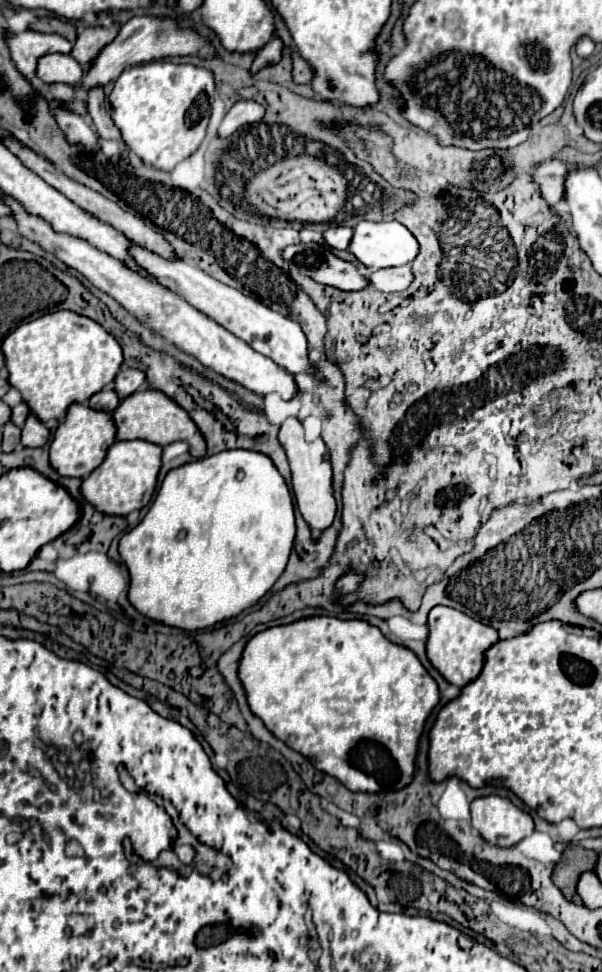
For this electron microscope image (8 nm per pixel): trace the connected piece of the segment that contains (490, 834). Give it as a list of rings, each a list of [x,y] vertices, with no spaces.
[[[485,796],[471,802],[473,828],[493,846],[511,848],[533,830],[533,818],[501,796]]]

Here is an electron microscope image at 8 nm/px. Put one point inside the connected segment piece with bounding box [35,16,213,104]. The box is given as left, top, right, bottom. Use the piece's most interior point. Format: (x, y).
(143, 38)

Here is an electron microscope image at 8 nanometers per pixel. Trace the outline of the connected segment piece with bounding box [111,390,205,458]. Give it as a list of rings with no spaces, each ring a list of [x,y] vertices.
[[[137,390],[131,396],[123,398],[121,404],[115,408],[111,414],[115,428],[117,428],[117,440],[147,440],[157,446],[167,446],[171,442],[187,442],[189,444],[189,454],[193,458],[203,458],[205,456],[205,440],[201,432],[197,430],[195,422],[177,406],[173,400],[169,400],[165,394],[157,390]]]

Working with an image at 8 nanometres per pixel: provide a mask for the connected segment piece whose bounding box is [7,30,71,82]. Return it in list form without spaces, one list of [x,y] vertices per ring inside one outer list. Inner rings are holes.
[[[25,30],[23,34],[7,34],[9,50],[17,70],[31,82],[36,76],[37,60],[49,52],[67,54],[71,42],[59,34],[41,34]]]

